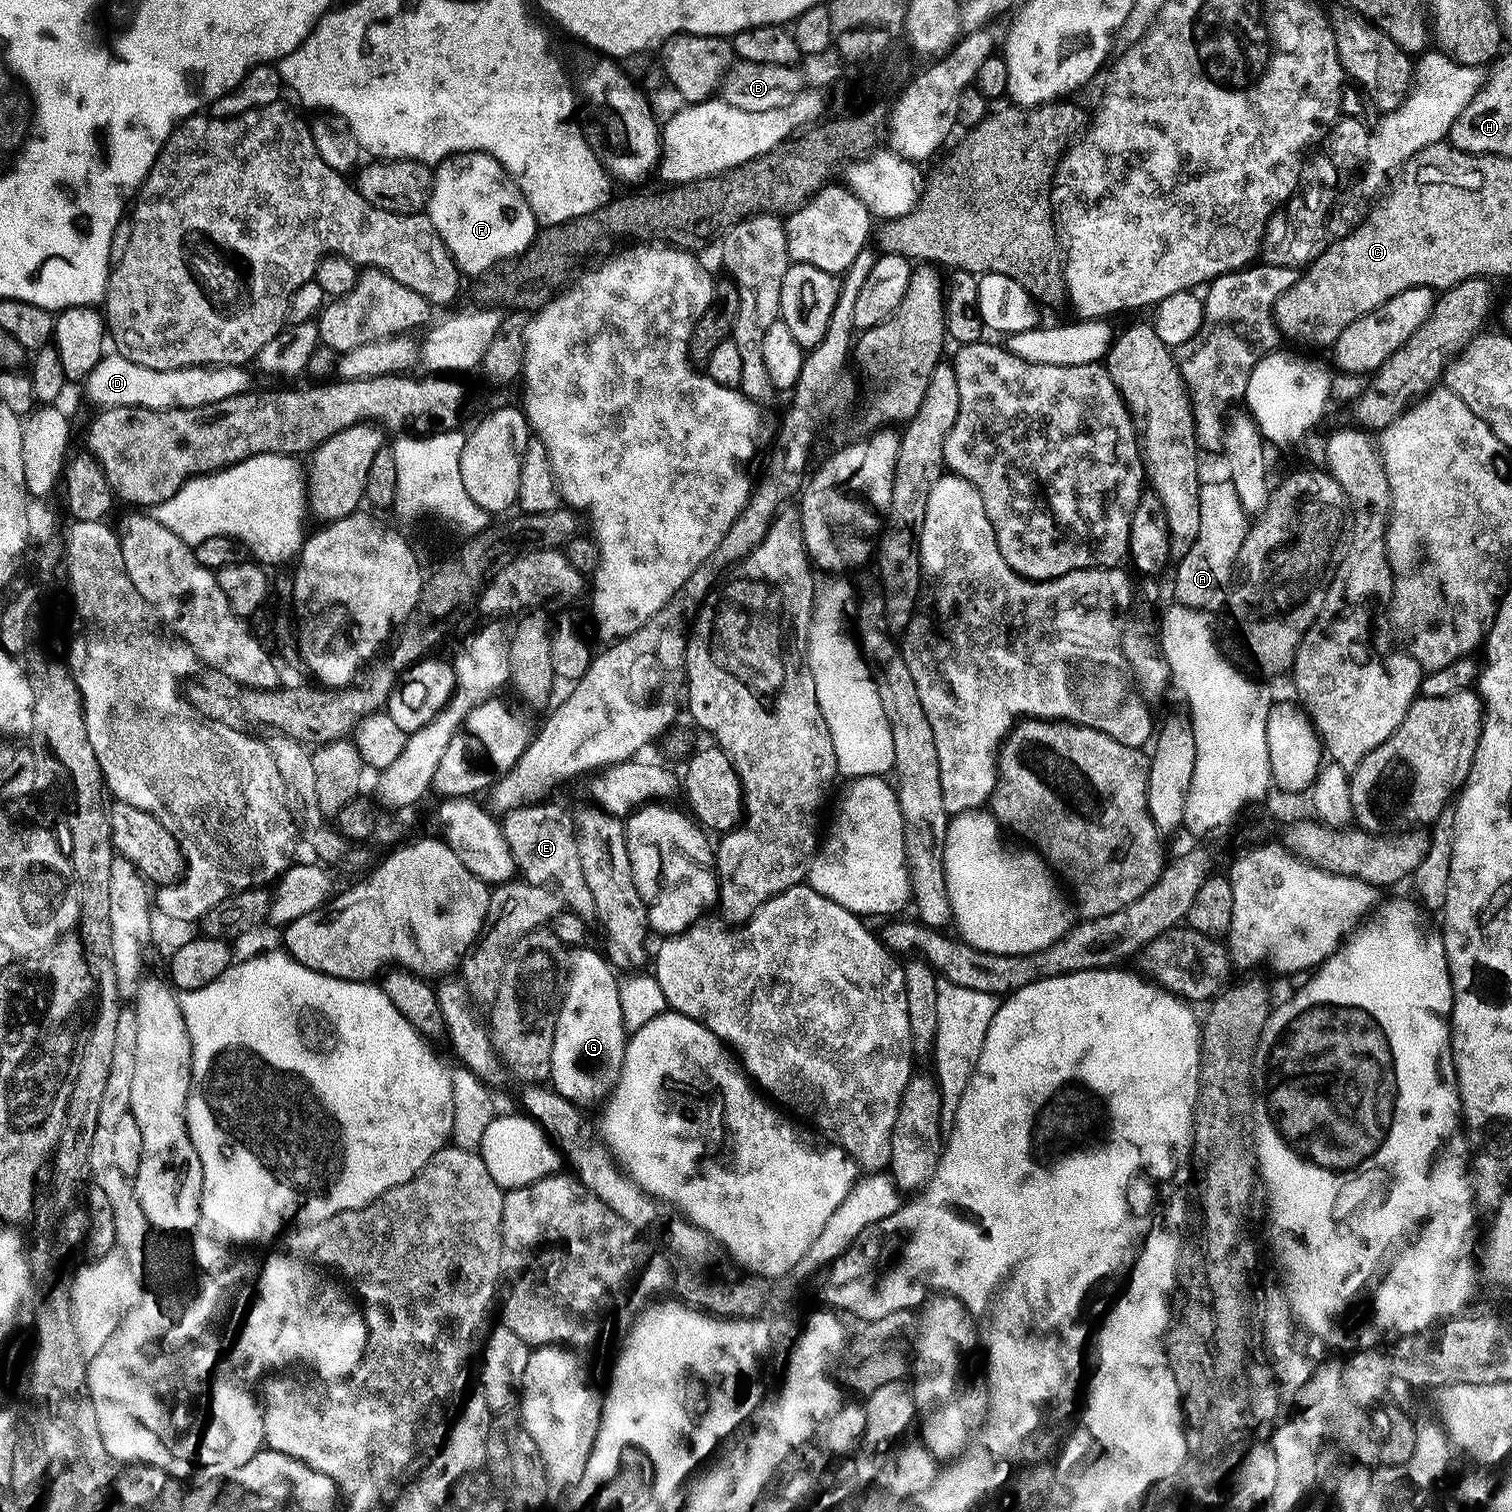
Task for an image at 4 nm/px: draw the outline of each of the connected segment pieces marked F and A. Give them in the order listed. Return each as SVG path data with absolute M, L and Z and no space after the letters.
M468 152L452 156L435 169L434 175L436 181L426 214L434 222L442 242L452 252L457 270L465 277L487 277L493 270L507 265L507 260L515 261L531 247L538 231L534 212L506 169L488 153Z
M1230 480L1205 483L1200 489L1202 498L1202 525L1193 550L1177 565L1174 594L1179 607L1192 611L1216 612L1227 609L1234 582L1237 559L1251 532L1252 522L1242 506L1237 488Z

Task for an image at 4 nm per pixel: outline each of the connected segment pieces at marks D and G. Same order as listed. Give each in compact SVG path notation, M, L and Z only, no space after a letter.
M109 353L100 360L99 365L92 371L84 382L89 400L98 408L109 409L116 407L132 407L150 409L152 411L171 411L173 409L196 409L206 405L216 404L228 398L238 397L249 393L252 389L252 378L245 367L224 368L187 368L178 371L148 370L144 366L132 363L126 356Z
M577 947L571 953L572 961L571 956L567 961L568 981L562 984L552 1051L551 1087L562 1098L577 1106L599 1105L612 1095L620 1080L630 1039L622 1018L617 973L607 955L600 953L599 956L590 947Z

